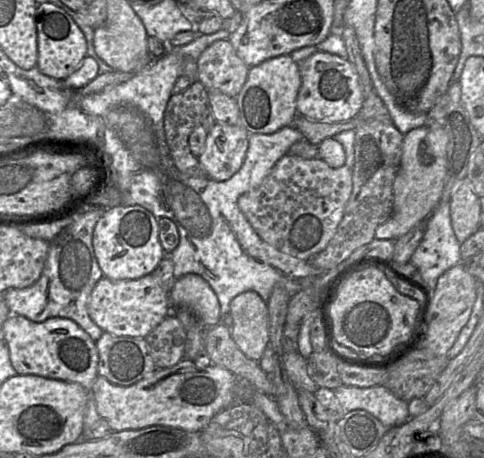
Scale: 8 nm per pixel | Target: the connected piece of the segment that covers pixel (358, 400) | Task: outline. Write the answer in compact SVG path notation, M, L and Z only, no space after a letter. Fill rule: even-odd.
M340 385L333 391L344 411L365 410L387 427L402 425L410 418L408 402L397 398L385 386L361 388Z

